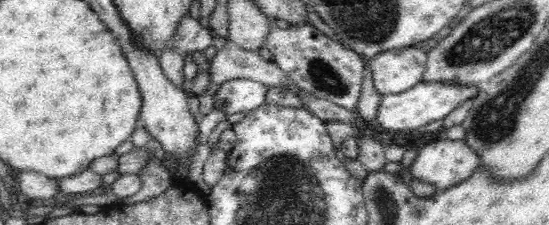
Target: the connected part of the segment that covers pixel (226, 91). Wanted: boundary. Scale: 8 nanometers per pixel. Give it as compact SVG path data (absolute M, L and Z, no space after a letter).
M233 79L218 86L213 97L213 109L228 115L238 113L243 116L265 102L269 87L251 79Z

